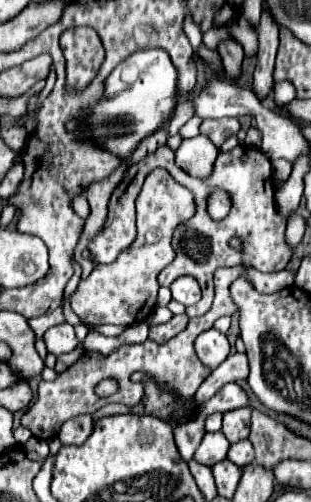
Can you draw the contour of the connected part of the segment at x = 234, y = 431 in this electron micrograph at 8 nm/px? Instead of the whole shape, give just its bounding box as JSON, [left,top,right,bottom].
[223,407,251,443]

